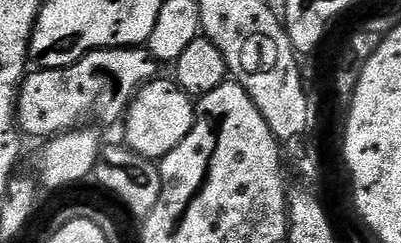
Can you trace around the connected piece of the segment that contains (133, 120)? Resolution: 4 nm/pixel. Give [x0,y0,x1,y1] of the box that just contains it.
[125,81,195,160]

